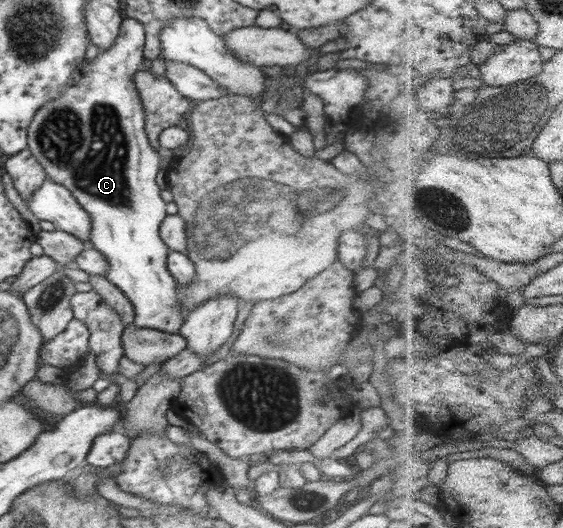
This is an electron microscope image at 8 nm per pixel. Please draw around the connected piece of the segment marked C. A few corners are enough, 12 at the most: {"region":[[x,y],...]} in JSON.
{"region":[[144,25],[83,59],[35,113],[27,150],[91,216],[88,246],[177,334],[162,152],[134,75]]}

